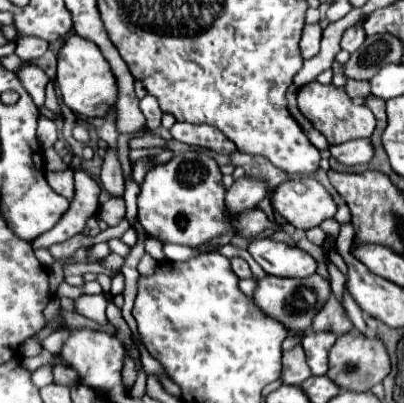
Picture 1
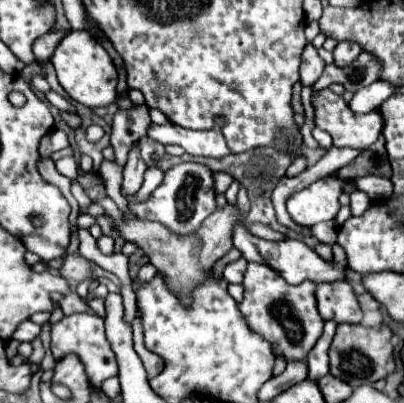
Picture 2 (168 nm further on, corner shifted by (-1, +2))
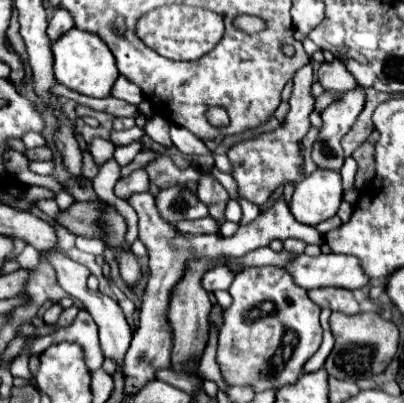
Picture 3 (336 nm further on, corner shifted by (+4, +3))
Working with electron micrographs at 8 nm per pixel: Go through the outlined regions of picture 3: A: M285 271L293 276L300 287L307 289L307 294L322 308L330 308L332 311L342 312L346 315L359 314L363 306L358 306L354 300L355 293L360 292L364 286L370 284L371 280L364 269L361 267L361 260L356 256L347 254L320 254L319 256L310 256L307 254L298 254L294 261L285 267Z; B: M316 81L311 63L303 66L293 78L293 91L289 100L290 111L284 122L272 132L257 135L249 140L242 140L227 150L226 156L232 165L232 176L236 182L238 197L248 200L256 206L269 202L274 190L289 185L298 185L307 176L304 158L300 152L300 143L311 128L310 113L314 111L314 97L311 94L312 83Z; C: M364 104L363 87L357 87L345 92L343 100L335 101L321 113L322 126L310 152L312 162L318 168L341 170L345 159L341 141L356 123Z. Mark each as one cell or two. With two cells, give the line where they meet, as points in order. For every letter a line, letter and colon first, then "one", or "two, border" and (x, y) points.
A: two, border (307, 290), (314, 287), (337, 286), (350, 289), (354, 293)
B: one
C: one

